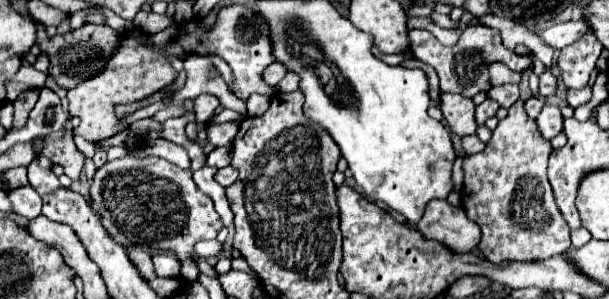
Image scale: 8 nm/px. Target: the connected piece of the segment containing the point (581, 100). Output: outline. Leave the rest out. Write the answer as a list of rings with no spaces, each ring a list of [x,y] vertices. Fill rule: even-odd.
[[[586,86],[586,88],[582,88],[582,90],[568,90],[568,104],[572,106],[572,108],[578,108],[580,104],[586,104],[588,100],[592,98],[592,90],[590,90],[590,86]]]

